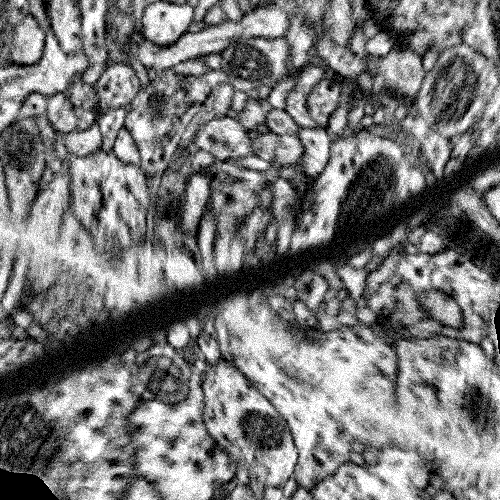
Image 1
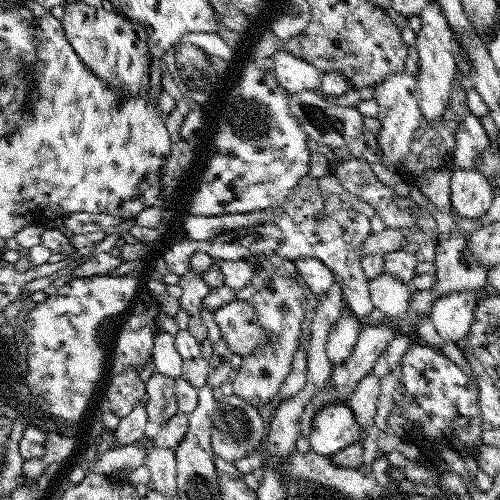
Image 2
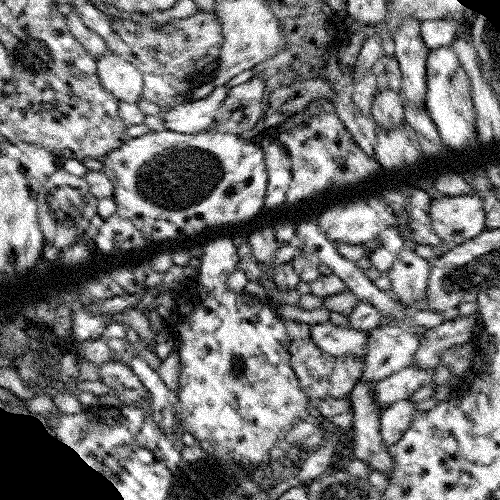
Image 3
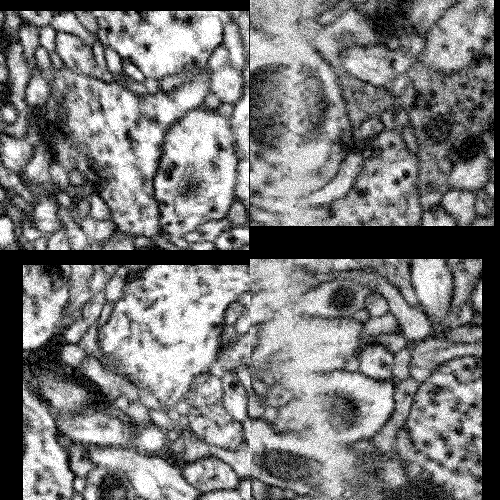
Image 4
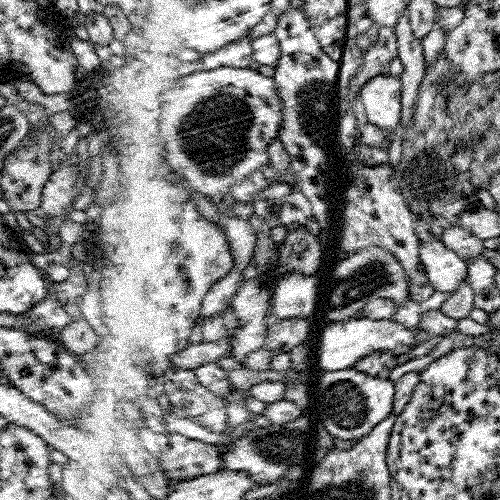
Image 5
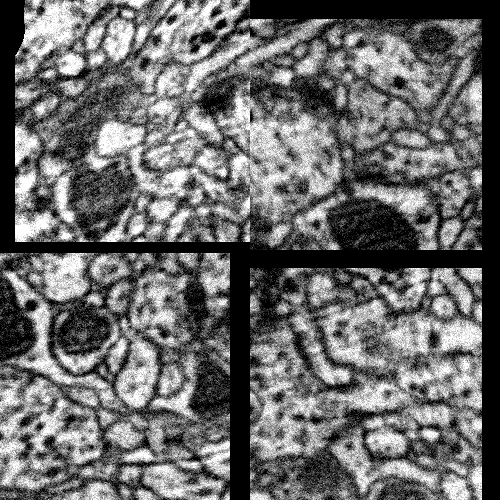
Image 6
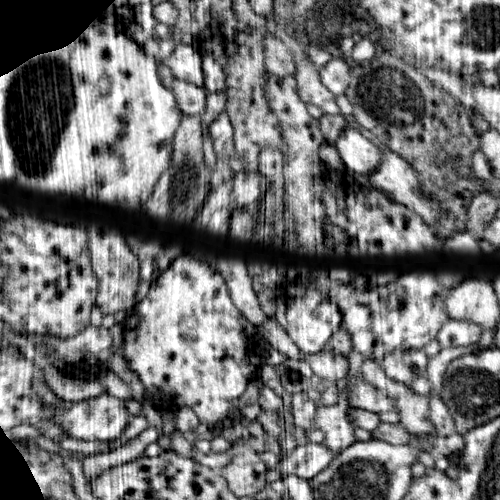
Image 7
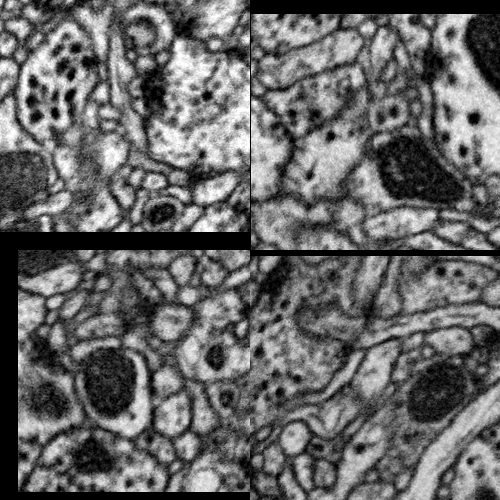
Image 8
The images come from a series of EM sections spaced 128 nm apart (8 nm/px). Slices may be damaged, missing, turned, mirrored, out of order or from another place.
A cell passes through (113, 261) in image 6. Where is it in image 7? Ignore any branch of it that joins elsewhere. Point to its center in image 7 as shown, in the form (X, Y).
(413, 408)

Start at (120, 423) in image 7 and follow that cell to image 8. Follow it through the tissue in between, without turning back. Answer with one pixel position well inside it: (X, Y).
(160, 19)

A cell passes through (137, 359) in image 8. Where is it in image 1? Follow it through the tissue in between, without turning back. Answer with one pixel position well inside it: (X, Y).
(158, 23)

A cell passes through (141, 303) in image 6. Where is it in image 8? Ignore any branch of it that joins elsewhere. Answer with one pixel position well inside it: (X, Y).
(209, 353)

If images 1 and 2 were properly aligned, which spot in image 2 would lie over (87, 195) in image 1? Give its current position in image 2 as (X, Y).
(336, 208)

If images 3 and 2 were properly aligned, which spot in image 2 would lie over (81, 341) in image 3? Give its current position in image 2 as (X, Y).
(43, 218)

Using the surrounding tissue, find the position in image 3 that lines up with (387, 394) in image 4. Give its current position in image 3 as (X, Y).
(456, 190)

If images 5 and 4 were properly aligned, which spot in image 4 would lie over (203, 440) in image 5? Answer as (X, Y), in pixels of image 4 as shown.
(218, 450)

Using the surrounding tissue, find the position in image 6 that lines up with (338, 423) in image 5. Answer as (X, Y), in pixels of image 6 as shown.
(71, 322)

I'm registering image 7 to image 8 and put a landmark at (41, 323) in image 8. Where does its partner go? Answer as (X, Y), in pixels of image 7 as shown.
(440, 468)

